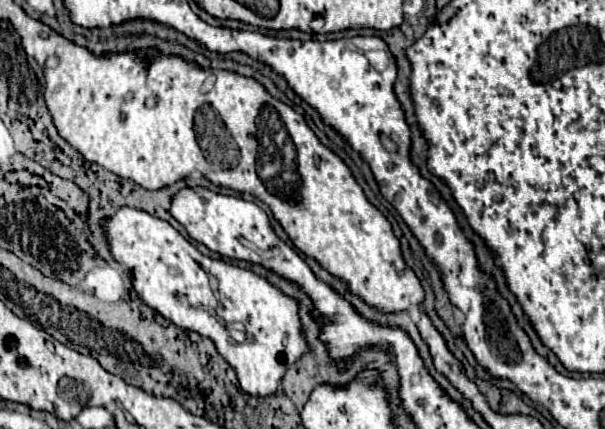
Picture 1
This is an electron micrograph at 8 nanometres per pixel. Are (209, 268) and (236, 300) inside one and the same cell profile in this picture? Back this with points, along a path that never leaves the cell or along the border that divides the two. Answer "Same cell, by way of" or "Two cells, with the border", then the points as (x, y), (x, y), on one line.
Same cell, by way of (237, 292)

